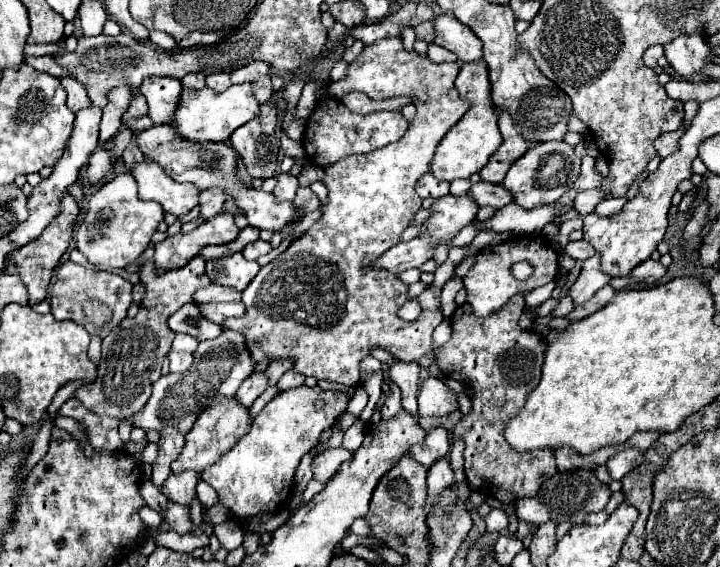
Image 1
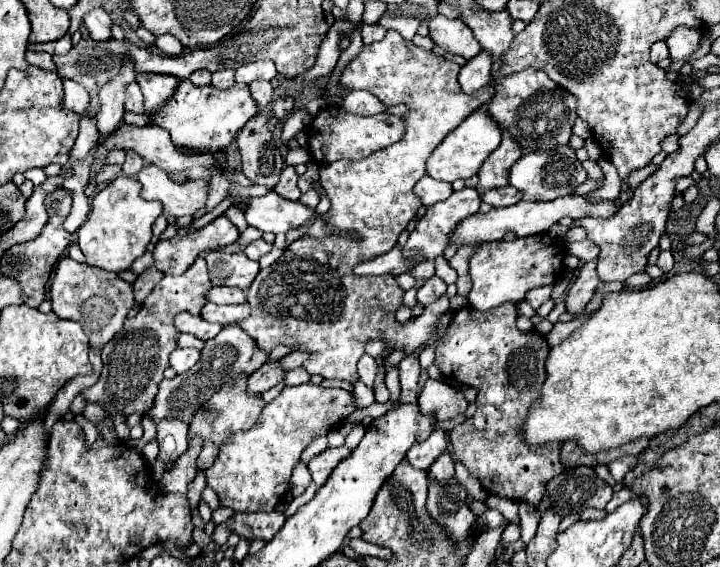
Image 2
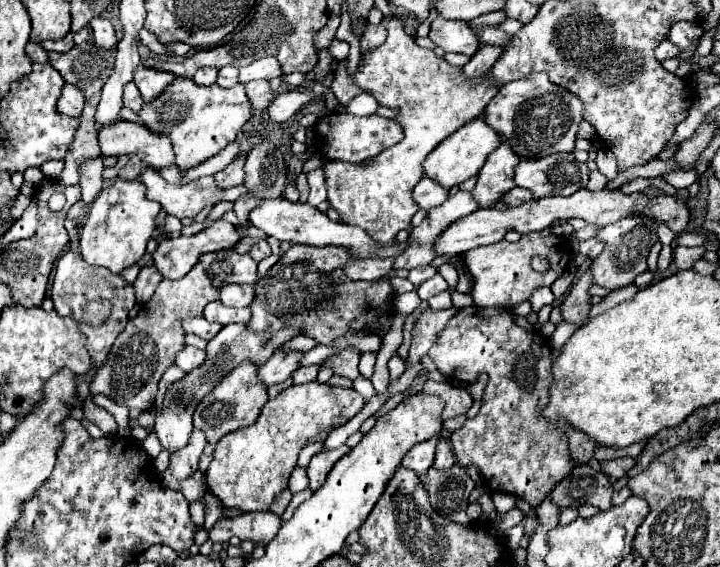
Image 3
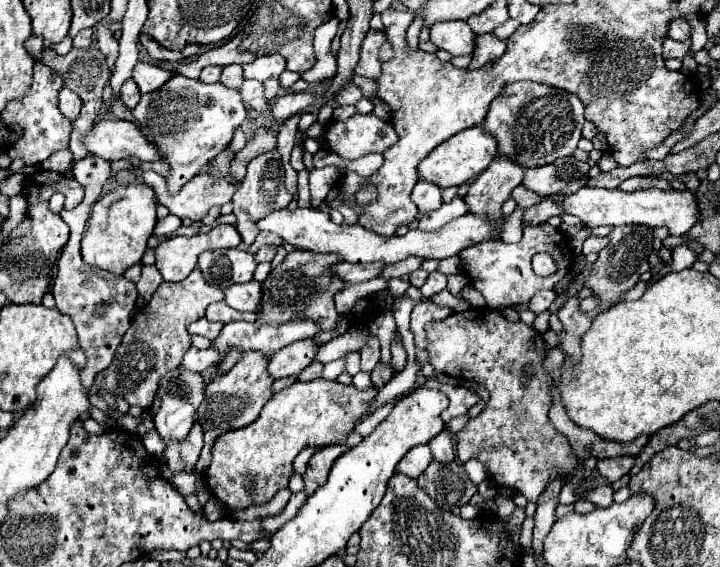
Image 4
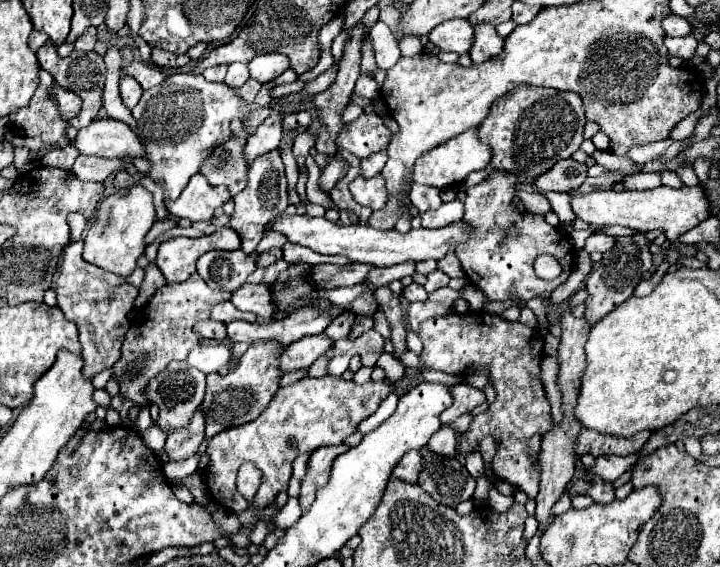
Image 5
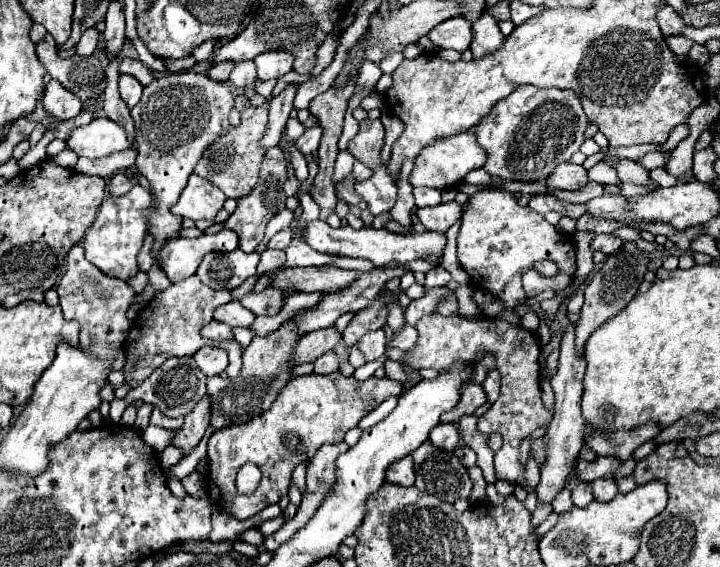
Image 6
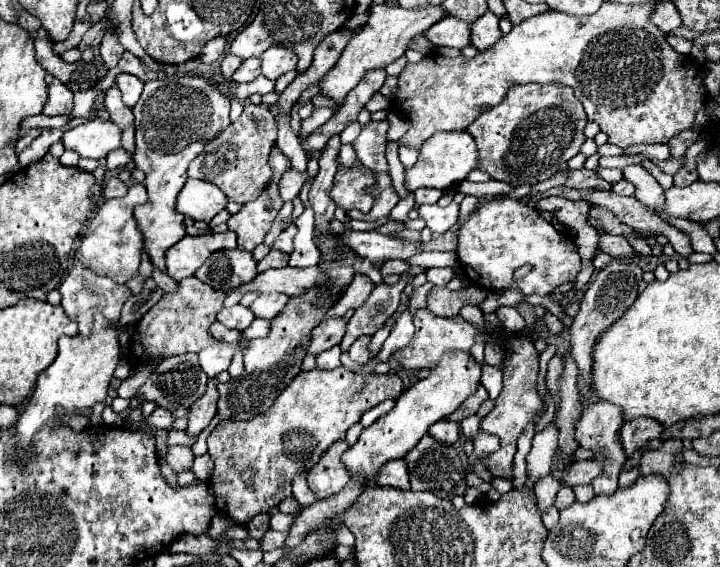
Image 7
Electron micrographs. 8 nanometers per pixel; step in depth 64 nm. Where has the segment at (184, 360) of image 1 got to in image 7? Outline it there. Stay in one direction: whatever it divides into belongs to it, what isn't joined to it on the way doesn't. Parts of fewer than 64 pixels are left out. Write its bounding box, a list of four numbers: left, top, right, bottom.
[198,342,234,378]

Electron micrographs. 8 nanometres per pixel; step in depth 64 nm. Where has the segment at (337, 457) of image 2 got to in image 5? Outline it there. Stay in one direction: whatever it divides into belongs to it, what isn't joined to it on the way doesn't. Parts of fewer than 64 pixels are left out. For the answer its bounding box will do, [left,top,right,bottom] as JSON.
[300,444,348,512]

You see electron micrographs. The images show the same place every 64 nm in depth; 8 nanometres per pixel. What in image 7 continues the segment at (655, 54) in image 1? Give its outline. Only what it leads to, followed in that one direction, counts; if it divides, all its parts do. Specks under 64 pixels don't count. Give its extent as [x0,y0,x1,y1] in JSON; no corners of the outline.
[666,34,692,54]

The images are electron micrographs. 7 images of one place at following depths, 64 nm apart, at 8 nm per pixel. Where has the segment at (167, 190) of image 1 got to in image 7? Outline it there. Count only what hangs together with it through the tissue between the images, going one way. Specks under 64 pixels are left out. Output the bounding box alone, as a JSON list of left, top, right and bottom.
[176,178,228,222]

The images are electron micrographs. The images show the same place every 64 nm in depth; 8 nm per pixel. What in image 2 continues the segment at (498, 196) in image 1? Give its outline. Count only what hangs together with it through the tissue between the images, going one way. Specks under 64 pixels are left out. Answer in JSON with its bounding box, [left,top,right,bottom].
[478,186,520,208]

